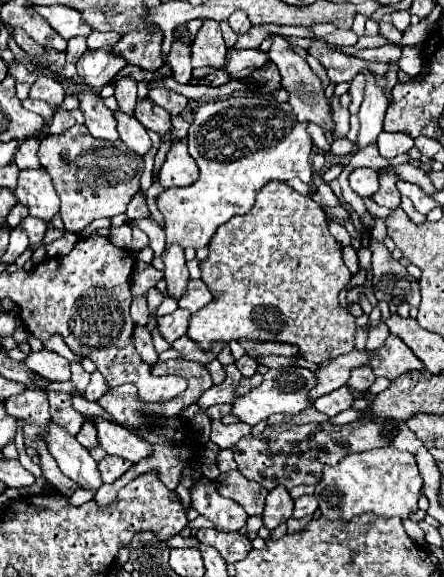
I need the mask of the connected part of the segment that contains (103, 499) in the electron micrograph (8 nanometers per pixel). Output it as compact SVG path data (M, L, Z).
M170 359L170 361L160 361L152 367L152 375L180 375L180 377L186 377L188 379L188 389L184 393L180 393L178 397L174 397L172 401L168 403L142 403L138 401L136 397L136 387L134 385L120 385L120 387L112 387L108 393L104 393L98 401L98 405L114 419L118 421L120 425L124 425L128 431L132 431L134 435L138 435L140 429L148 429L150 433L156 433L158 437L164 437L168 443L164 445L150 445L152 447L152 453L134 463L120 479L116 479L110 487L100 487L94 495L94 501L98 507L112 507L118 503L118 491L128 483L132 481L132 477L140 475L140 473L146 473L148 469L160 469L160 479L164 481L164 485L168 489L176 489L180 485L180 479L182 479L182 469L190 469L190 467L196 467L200 463L200 449L202 449L202 439L200 439L200 433L194 433L194 429L190 427L188 421L184 421L180 417L180 411L186 409L190 403L196 403L200 399L200 395L212 387L212 379L210 379L210 373L206 371L206 367L202 365L194 365L192 361L184 361L184 359Z

